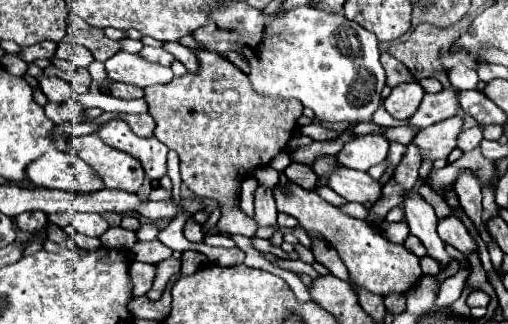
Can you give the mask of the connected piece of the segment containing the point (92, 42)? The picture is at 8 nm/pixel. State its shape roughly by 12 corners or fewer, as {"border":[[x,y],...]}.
{"border":[[71,25],[65,41],[87,47],[97,61],[107,61],[121,45],[91,27]]}

